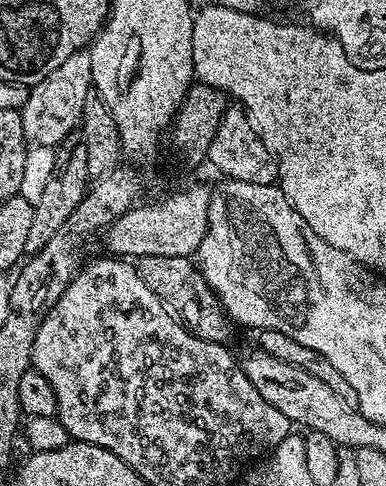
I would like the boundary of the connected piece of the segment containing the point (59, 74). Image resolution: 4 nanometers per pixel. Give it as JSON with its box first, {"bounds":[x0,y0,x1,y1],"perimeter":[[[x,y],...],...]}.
{"bounds":[19,49,92,148],"perimeter":[[[80,49],[40,82],[31,85],[26,102],[19,109],[25,141],[35,147],[54,148],[79,127],[85,102],[92,92],[89,51]]]}

